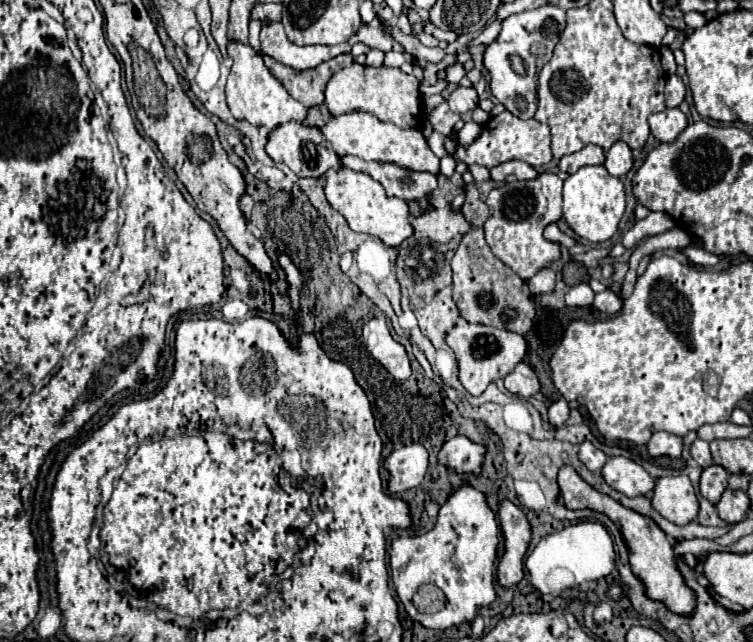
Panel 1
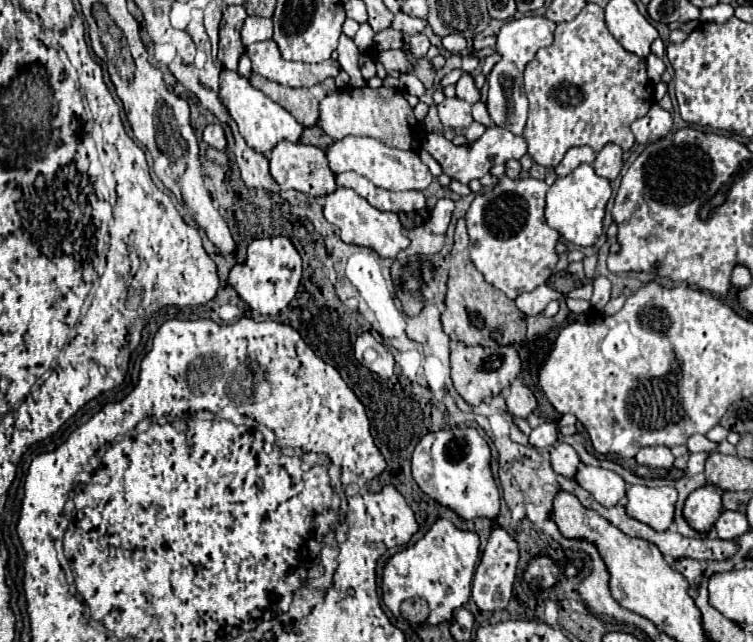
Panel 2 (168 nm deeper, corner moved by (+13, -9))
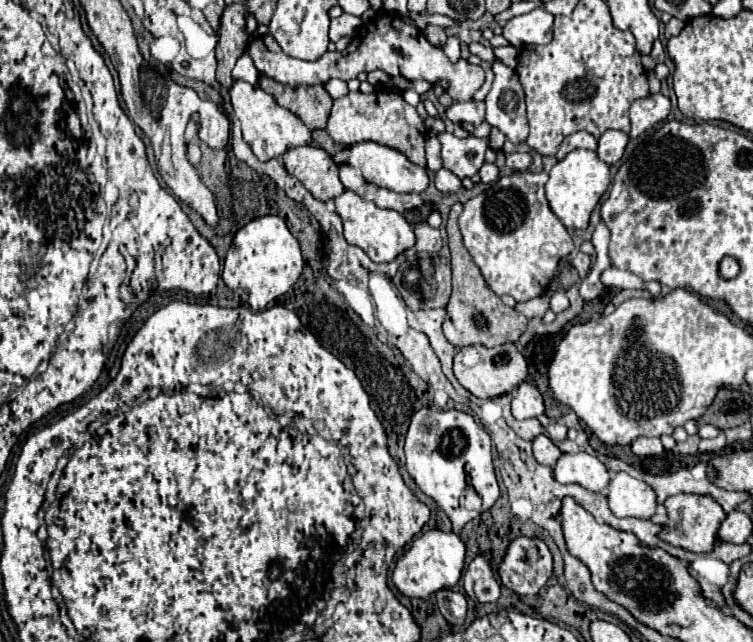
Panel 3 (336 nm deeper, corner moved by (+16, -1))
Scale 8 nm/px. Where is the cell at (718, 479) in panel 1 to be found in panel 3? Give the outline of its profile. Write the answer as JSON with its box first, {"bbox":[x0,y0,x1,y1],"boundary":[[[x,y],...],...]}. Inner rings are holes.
{"bbox":[660,493,726,553],"boundary":[[[680,493],[680,495],[668,497],[664,507],[668,511],[670,525],[664,527],[660,537],[664,537],[666,543],[694,551],[694,553],[710,553],[712,551],[712,545],[716,543],[718,525],[726,517],[726,513],[722,511],[722,507],[718,505],[718,501],[714,497],[696,495],[696,493]]]}

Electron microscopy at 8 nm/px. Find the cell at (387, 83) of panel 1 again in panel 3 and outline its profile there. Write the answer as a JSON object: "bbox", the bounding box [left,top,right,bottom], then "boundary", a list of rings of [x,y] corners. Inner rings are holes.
{"bbox":[326,91,426,167],"boundary":[[[350,91],[348,95],[334,99],[326,131],[340,145],[350,145],[352,141],[374,141],[374,143],[398,149],[412,163],[426,167],[424,121],[416,113],[416,109],[412,105],[408,105],[402,99],[402,95],[396,91],[372,91],[368,95],[362,91]]]}

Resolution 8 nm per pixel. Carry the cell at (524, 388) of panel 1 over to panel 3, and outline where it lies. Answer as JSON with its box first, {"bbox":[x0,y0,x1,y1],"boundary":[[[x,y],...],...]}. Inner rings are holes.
{"bbox":[512,383,544,419],"boundary":[[[520,383],[512,399],[512,415],[516,419],[530,419],[544,413],[544,399],[530,383]]]}

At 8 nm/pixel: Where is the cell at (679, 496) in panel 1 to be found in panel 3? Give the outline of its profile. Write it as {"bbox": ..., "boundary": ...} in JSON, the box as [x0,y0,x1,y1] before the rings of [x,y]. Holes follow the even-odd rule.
{"bbox":[608,471,658,519],"boundary":[[[620,471],[610,479],[608,503],[616,517],[650,519],[656,513],[658,497],[648,483]]]}

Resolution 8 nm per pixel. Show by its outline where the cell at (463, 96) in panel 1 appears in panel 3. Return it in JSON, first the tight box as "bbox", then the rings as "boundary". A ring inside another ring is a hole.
{"bbox":[446,101,484,125],"boundary":[[[454,101],[448,109],[446,109],[446,117],[452,123],[462,123],[462,121],[470,121],[474,125],[480,125],[484,121],[484,103],[474,103],[474,101]]]}

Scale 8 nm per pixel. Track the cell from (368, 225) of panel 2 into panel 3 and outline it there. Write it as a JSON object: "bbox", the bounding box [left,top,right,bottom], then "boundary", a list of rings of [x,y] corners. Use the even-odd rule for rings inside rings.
{"bbox":[334,189,416,263],"boundary":[[[348,189],[342,195],[334,197],[334,203],[336,203],[336,213],[344,221],[344,239],[350,245],[358,245],[360,249],[364,249],[368,257],[376,263],[388,263],[396,255],[400,255],[402,251],[410,249],[416,243],[412,227],[398,211],[380,209],[372,201],[364,201],[358,193],[348,191]]]}

